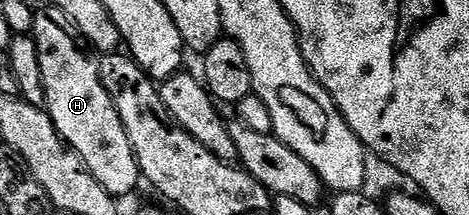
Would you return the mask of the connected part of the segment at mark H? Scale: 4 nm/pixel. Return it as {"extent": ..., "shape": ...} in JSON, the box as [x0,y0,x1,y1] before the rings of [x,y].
{"extent":[34,16,142,199],"shape":[[[37,16],[34,21],[34,40],[46,112],[52,116],[54,127],[65,143],[78,151],[90,175],[106,187],[111,197],[123,199],[127,193],[134,192],[136,184],[142,181],[136,156],[130,147],[130,139],[126,139],[126,127],[122,127],[122,119],[106,87],[102,87],[99,64],[91,61],[76,46],[77,38],[65,29],[48,17]]]}

